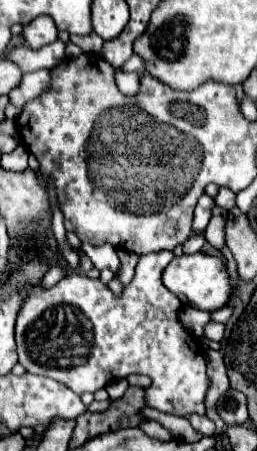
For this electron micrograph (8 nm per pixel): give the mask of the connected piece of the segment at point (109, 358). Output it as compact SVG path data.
M172 252L140 256L132 282L120 294L114 294L108 286L100 284L100 280L90 280L82 274L70 274L50 290L34 290L20 306L16 318L18 362L26 368L26 372L54 378L66 384L78 396L104 388L108 382L112 382L112 378L144 374L152 380L152 386L146 390L148 406L176 416L204 414L204 400L208 392L206 356L198 340L180 322L178 298L162 284L162 270L172 258Z

